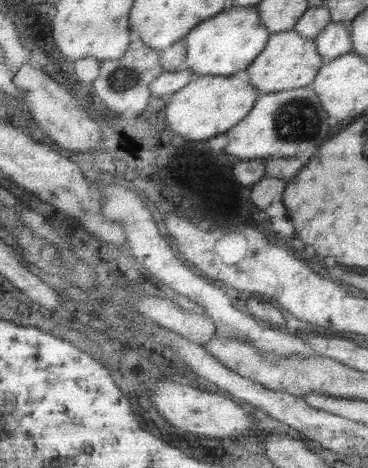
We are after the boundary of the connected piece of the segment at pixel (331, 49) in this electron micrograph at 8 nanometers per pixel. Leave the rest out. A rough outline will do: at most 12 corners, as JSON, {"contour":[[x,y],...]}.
{"contour":[[331,21],[314,38],[324,61],[352,50],[347,23]]}

